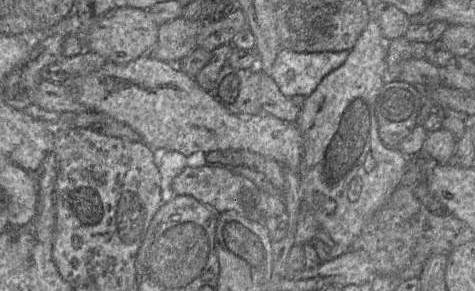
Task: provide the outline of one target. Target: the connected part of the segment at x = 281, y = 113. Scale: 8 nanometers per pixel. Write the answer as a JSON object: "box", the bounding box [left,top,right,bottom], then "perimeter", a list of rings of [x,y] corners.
{"box":[259,72,301,123],"perimeter":[[[261,72],[259,80],[259,100],[263,112],[286,122],[295,123],[301,109],[284,96],[273,78],[264,72]]]}

